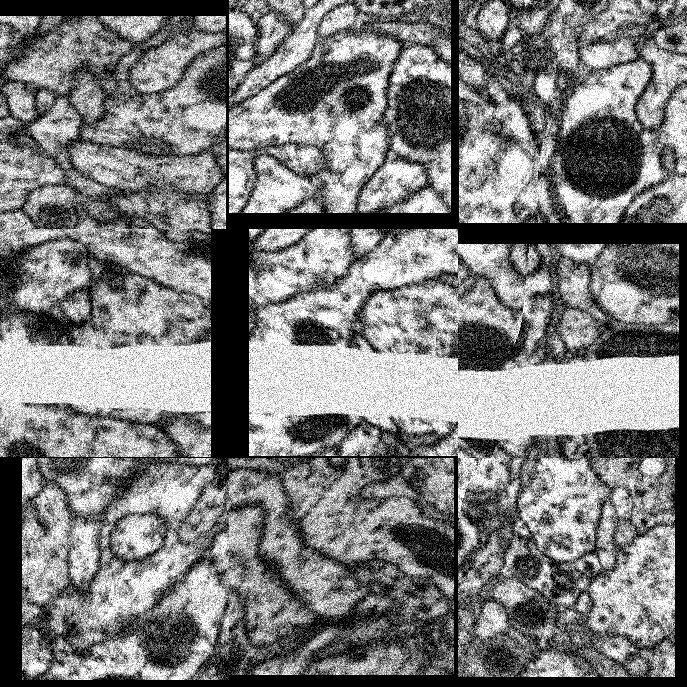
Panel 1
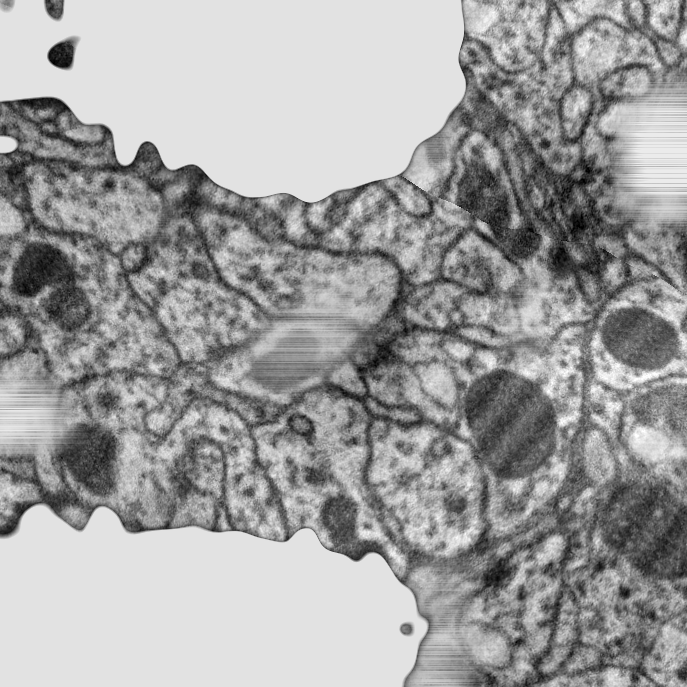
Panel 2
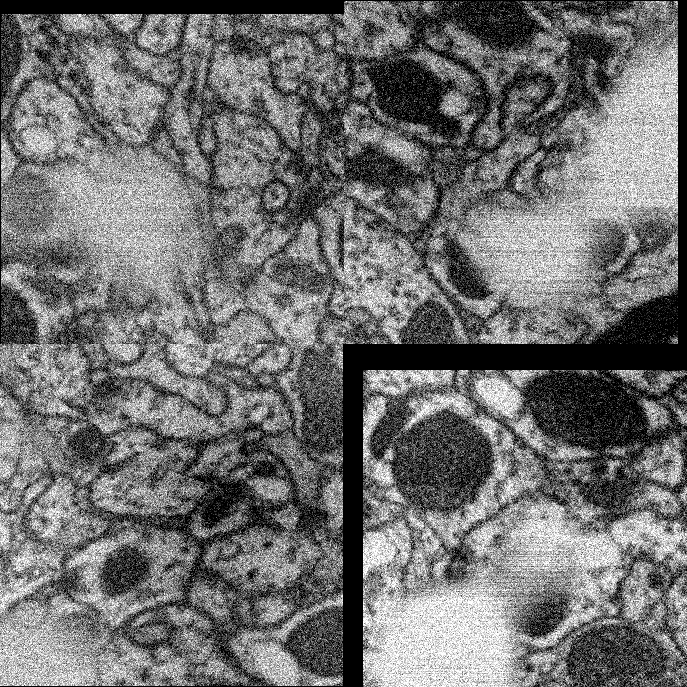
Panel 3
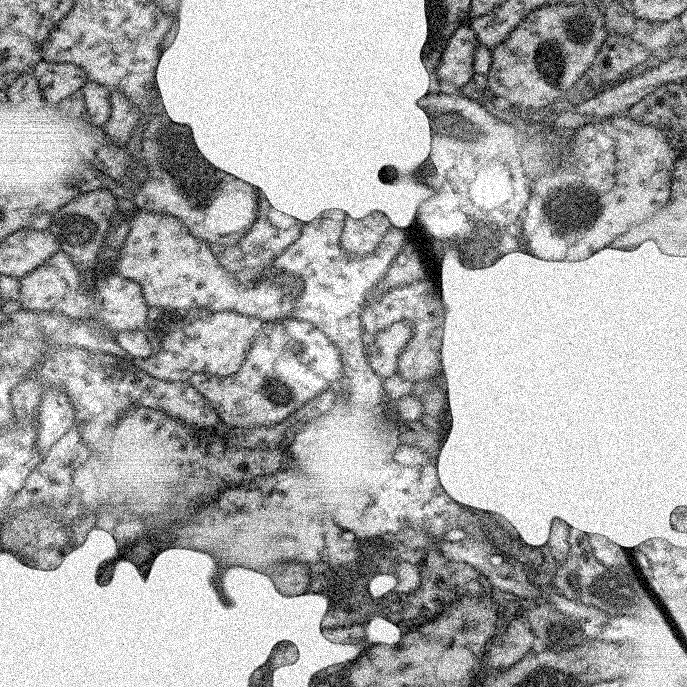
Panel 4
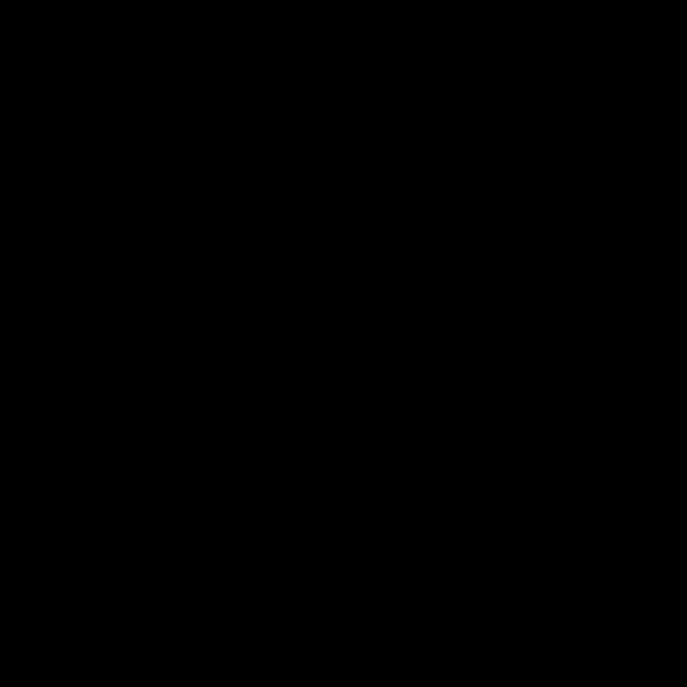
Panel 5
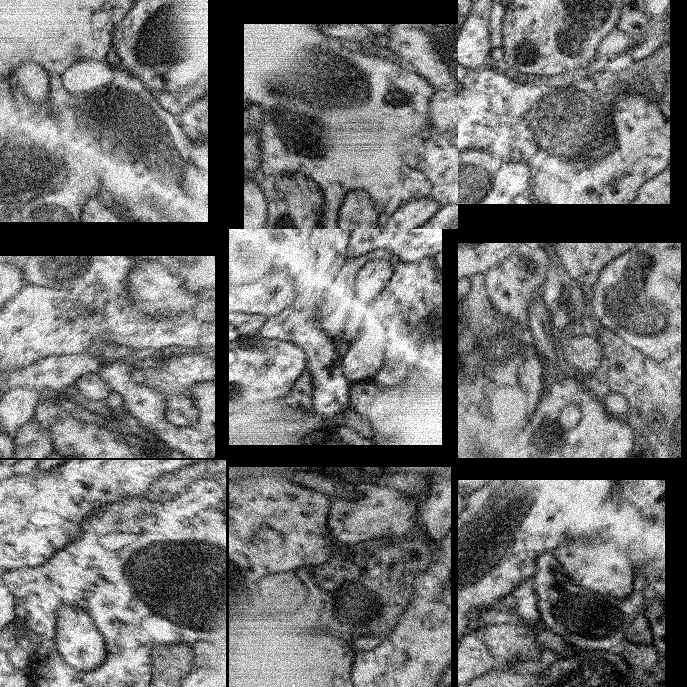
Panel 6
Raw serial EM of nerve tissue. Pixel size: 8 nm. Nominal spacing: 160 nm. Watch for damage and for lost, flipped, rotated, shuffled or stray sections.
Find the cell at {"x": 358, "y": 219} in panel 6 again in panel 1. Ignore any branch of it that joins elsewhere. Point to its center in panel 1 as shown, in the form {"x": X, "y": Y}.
{"x": 118, "y": 233}

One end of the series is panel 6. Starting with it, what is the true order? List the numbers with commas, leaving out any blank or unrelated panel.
6, 4, 1, 2, 3

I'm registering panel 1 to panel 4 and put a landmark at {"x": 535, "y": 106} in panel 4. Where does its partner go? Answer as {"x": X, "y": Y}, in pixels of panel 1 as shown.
{"x": 572, "y": 44}

